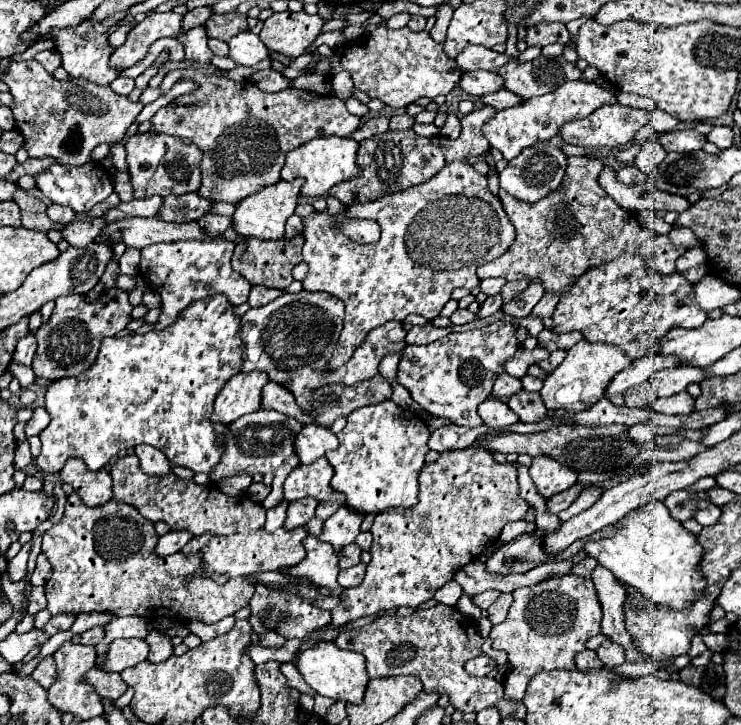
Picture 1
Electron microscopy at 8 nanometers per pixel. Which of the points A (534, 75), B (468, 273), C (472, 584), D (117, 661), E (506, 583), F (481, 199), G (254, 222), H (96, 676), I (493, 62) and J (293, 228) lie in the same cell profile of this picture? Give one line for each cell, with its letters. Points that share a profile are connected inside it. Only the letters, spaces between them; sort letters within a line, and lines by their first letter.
A
B F
C E
D
G
H
I
J

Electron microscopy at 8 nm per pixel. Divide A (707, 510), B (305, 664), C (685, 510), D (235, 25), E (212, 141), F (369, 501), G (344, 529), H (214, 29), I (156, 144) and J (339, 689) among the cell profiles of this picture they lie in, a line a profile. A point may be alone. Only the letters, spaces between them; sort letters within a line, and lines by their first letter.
A
B J
C
D H
E
F
G
I

